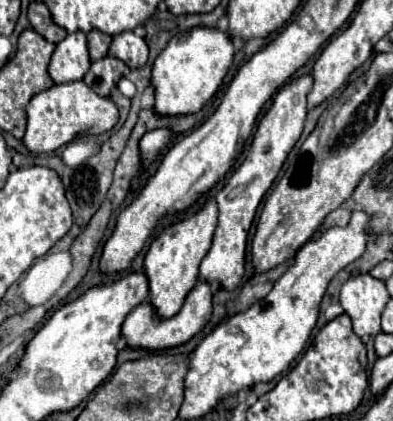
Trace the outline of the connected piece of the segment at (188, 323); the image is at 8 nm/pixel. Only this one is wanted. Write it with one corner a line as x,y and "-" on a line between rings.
198,282
190,294
186,296
186,302
182,306
182,310
168,318
162,320
158,318
158,314
154,312
154,308
148,302
142,302
140,306
136,306
128,318
122,324
122,338
126,340
128,348
144,348
144,350
166,350
166,348
176,348
184,342
188,342
190,338
194,338
196,334
200,334
204,330
204,326
210,322
212,316
212,292
210,292
210,284
208,282

